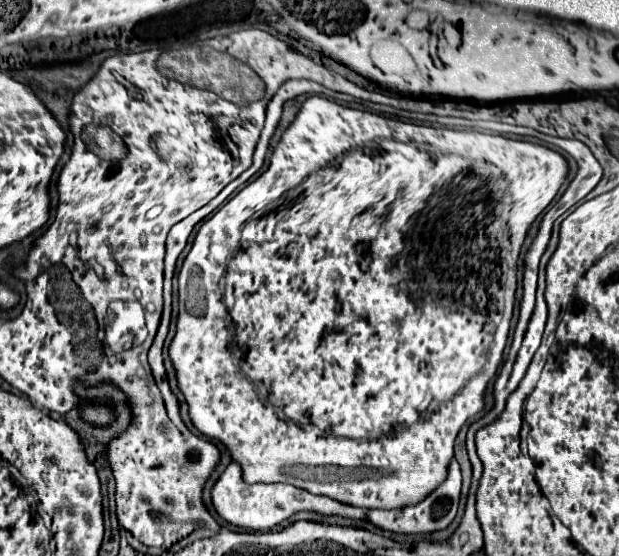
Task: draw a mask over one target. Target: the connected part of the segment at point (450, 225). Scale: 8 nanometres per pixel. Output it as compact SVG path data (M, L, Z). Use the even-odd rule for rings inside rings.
M313 95L301 105L299 115L283 133L279 145L271 155L269 169L259 175L257 181L249 183L243 191L239 191L239 195L227 201L227 205L223 205L211 219L205 219L205 223L201 225L195 243L179 271L179 321L175 339L169 347L169 355L177 369L179 389L187 399L191 421L203 435L219 439L229 447L233 461L241 463L243 479L247 483L293 483L295 487L301 487L305 491L327 495L337 501L369 509L395 509L401 505L417 503L445 479L445 469L453 459L453 443L459 429L469 417L475 417L483 409L483 393L501 363L501 353L505 349L505 339L513 317L519 249L533 219L553 201L561 183L565 181L567 161L553 149L527 141L505 139L501 135L489 135L476 127L466 127L465 131L458 131L457 129L462 127L455 125L448 125L446 128L430 127L428 136L425 131L427 127L423 125L403 123L369 111L343 107L331 99ZM283 193L287 195L281 205L273 205L273 209L263 209L269 203L277 201Z

